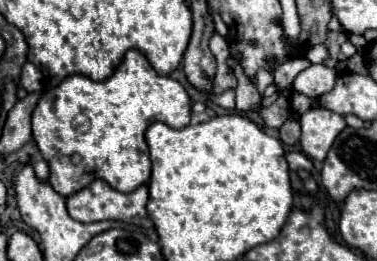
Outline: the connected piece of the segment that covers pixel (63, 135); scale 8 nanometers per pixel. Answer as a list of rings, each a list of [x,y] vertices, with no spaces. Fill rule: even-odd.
[[[129,50],[123,62],[113,72],[113,76],[109,76],[107,80],[95,82],[85,76],[67,76],[59,86],[43,92],[31,114],[33,140],[41,156],[49,164],[49,184],[53,184],[53,190],[65,198],[89,186],[93,180],[105,180],[111,188],[119,192],[133,192],[151,176],[151,160],[145,144],[145,130],[153,122],[163,122],[171,128],[183,128],[189,124],[189,118],[191,108],[185,88],[169,76],[155,74],[151,64],[139,50]],[[71,154],[79,154],[83,160],[79,164],[71,164]]]

